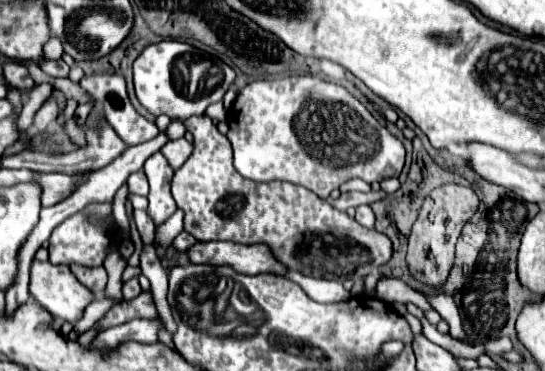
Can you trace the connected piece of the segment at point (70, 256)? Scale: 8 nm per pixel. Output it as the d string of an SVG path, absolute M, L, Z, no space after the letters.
M96 204L96 206L88 206L86 210L70 216L68 220L64 220L60 226L54 228L52 236L50 236L50 262L52 264L82 264L82 266L102 266L104 256L106 256L106 246L110 244L110 230L106 228L96 228L92 224L88 224L88 216L96 214L100 218L108 218L112 214L112 206L110 204Z

